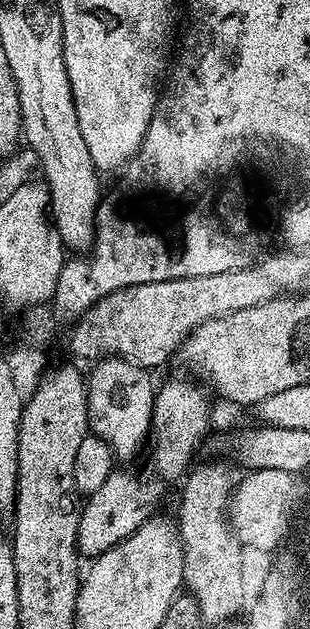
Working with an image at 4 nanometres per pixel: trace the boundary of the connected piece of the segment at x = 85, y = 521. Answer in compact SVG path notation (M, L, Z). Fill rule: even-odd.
M115 470L104 478L100 490L89 493L90 500L81 505L77 549L83 557L93 558L104 554L112 546L124 542L144 522L155 515L153 492L158 492L162 484L158 480L141 480L134 472Z

